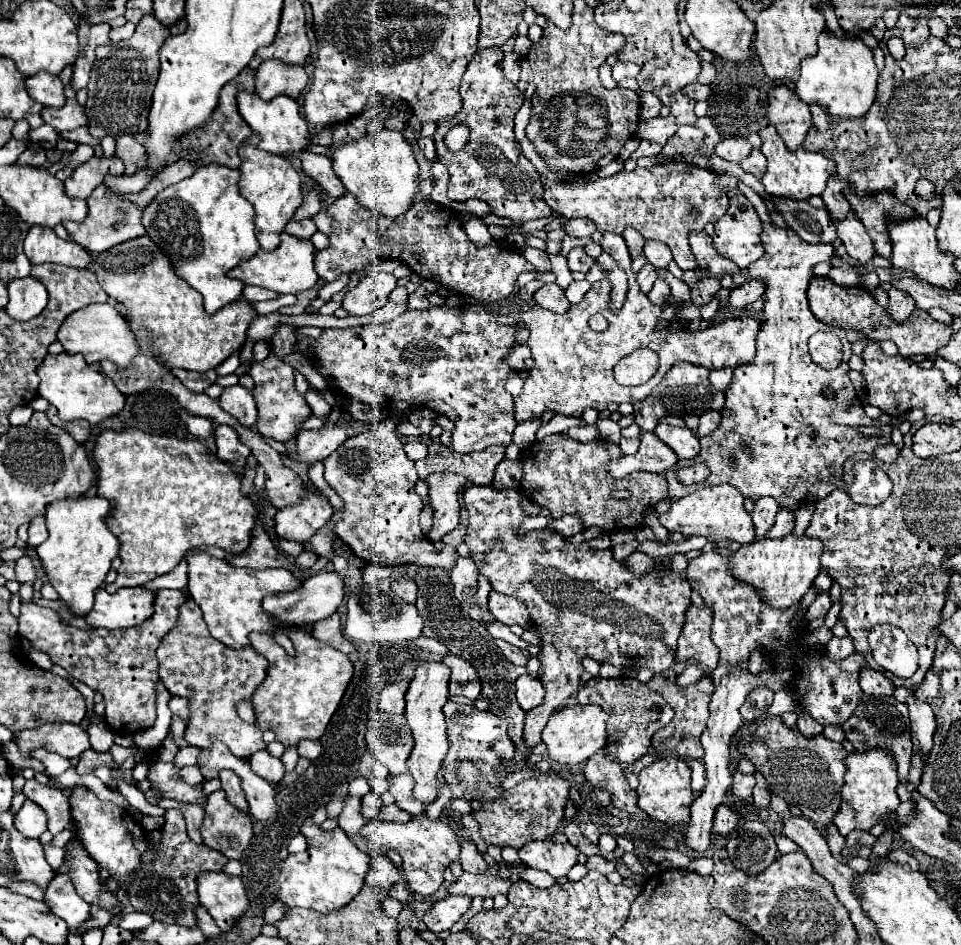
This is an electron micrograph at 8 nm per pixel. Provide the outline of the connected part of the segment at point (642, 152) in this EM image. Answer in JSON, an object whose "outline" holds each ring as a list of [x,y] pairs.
{"outline":[[[641,141],[639,149],[631,155],[631,159],[641,159],[641,157],[655,157],[657,153],[661,153],[661,145],[657,143],[651,143],[651,141]]]}

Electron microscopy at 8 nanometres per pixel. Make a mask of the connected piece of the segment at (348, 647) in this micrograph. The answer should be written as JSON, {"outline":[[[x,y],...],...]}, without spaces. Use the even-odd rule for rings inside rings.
{"outline":[[[333,613],[331,617],[319,621],[313,625],[313,637],[337,651],[343,651],[345,655],[353,655],[357,651],[357,647],[345,639],[343,631],[341,631],[341,619],[337,613]]]}

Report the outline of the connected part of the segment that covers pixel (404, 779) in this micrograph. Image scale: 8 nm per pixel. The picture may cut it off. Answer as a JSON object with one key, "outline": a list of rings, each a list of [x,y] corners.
{"outline":[[[409,773],[393,775],[389,779],[389,793],[395,797],[395,803],[411,815],[421,815],[425,807],[411,797],[411,789],[413,789],[413,777]]]}

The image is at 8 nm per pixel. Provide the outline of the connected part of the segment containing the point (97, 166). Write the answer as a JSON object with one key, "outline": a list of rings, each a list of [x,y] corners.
{"outline":[[[93,157],[81,167],[75,169],[75,173],[65,181],[65,193],[73,199],[87,201],[95,187],[99,187],[105,181],[105,175],[123,175],[123,163],[121,159],[107,159],[107,157]]]}

